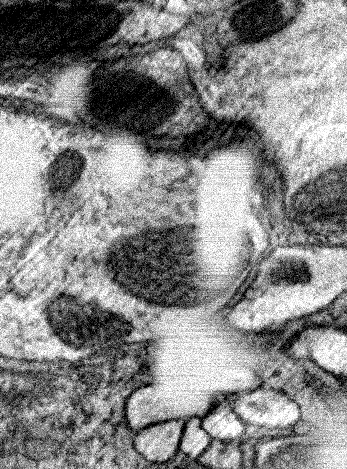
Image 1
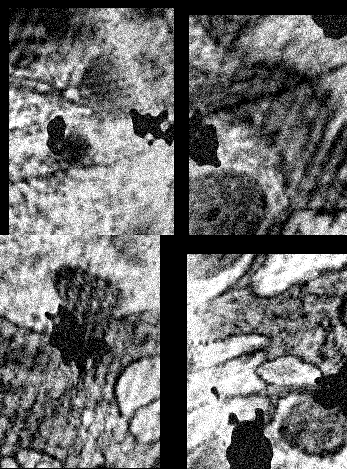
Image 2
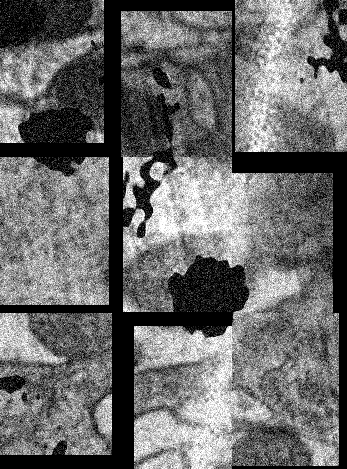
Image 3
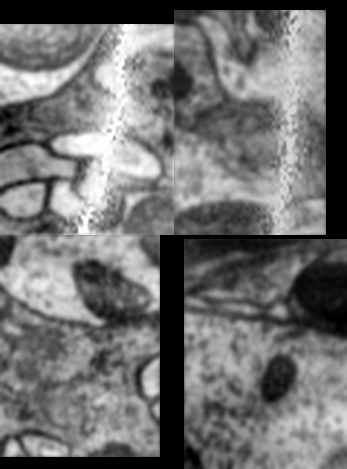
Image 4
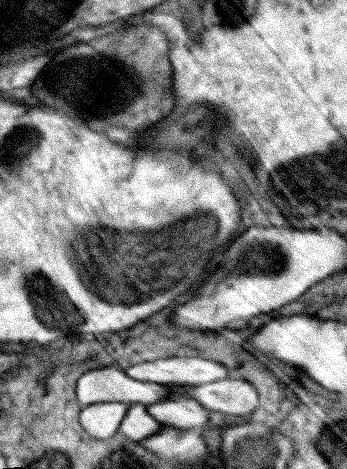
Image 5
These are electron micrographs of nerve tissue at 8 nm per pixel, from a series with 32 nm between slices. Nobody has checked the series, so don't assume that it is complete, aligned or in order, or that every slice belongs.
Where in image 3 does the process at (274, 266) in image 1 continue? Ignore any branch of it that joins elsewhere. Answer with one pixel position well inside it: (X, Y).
(273, 282)

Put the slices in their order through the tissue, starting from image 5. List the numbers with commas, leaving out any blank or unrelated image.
5, 1, 4, 2, 3

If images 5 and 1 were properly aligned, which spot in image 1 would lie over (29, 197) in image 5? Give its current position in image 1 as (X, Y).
(66, 234)

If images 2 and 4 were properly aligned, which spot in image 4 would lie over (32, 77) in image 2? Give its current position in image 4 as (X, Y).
(238, 298)

